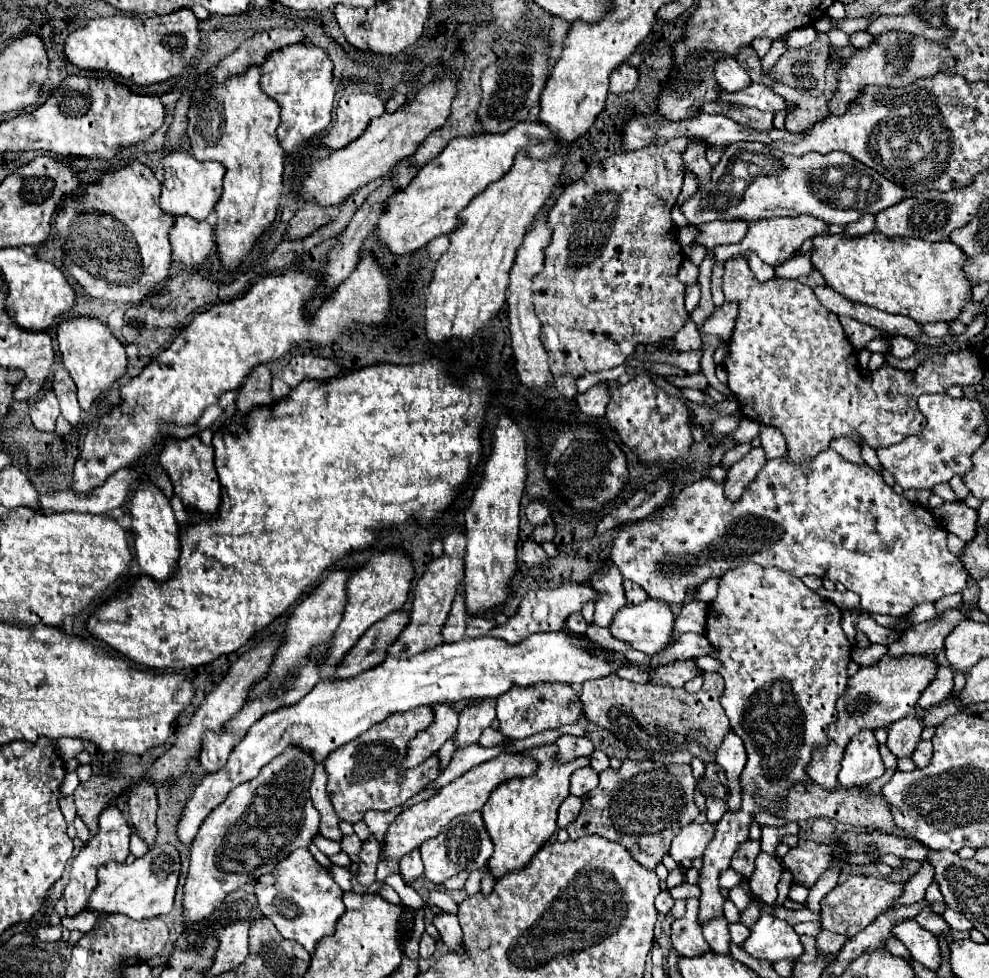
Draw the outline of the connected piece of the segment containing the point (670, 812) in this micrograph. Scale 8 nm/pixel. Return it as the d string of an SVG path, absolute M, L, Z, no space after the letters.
M622 761L620 769L604 769L598 773L600 783L596 789L584 793L582 811L574 823L566 827L570 839L584 835L602 835L608 841L616 841L632 853L646 869L656 869L664 853L670 849L678 831L698 817L694 803L696 779L690 765L660 765L654 761Z

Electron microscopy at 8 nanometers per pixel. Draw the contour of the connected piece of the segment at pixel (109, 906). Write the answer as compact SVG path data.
M154 845L144 857L134 863L104 863L98 869L98 885L88 899L88 911L96 913L120 913L134 921L166 915L174 905L174 893L178 887L180 857L174 845Z

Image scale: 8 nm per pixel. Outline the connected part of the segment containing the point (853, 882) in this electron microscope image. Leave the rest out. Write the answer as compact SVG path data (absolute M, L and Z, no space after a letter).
M850 877L846 883L836 885L824 899L822 899L822 929L832 933L840 933L846 937L854 937L864 927L868 927L878 915L886 911L892 901L902 895L902 883L892 883L890 879L874 879L874 877Z

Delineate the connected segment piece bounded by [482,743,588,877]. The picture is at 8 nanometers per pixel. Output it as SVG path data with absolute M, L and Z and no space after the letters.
M554 743L528 749L528 751L524 751L524 755L532 757L538 763L538 769L534 771L534 775L530 775L530 777L514 777L512 781L504 781L504 785L500 785L500 789L492 791L492 797L482 807L486 829L488 829L488 833L490 833L492 841L494 841L494 853L492 853L490 861L488 861L488 869L494 873L494 877L502 877L508 871L518 871L518 869L526 867L530 863L530 859L534 857L534 853L552 837L552 833L556 831L558 807L568 797L570 775L572 775L572 771L588 765L586 757L578 757L576 761L568 761L568 763L560 761L556 757L556 745Z

